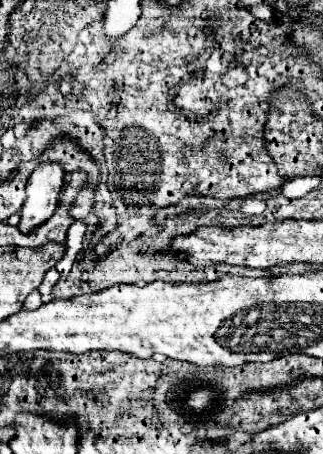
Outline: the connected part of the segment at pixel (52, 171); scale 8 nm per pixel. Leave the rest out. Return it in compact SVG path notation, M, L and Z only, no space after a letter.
M57 161L39 163L39 167L31 173L25 187L27 197L19 221L19 229L23 233L29 233L31 229L45 223L53 215L63 183L65 183L65 171L61 163Z

